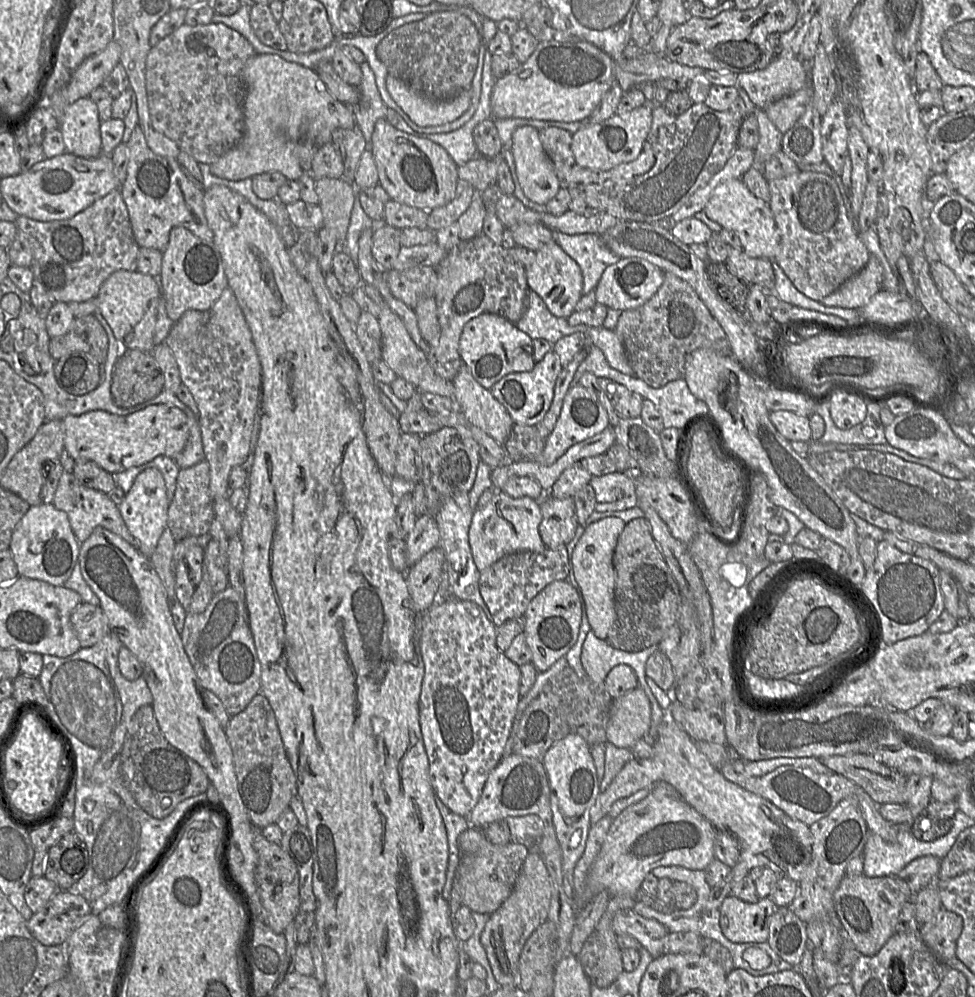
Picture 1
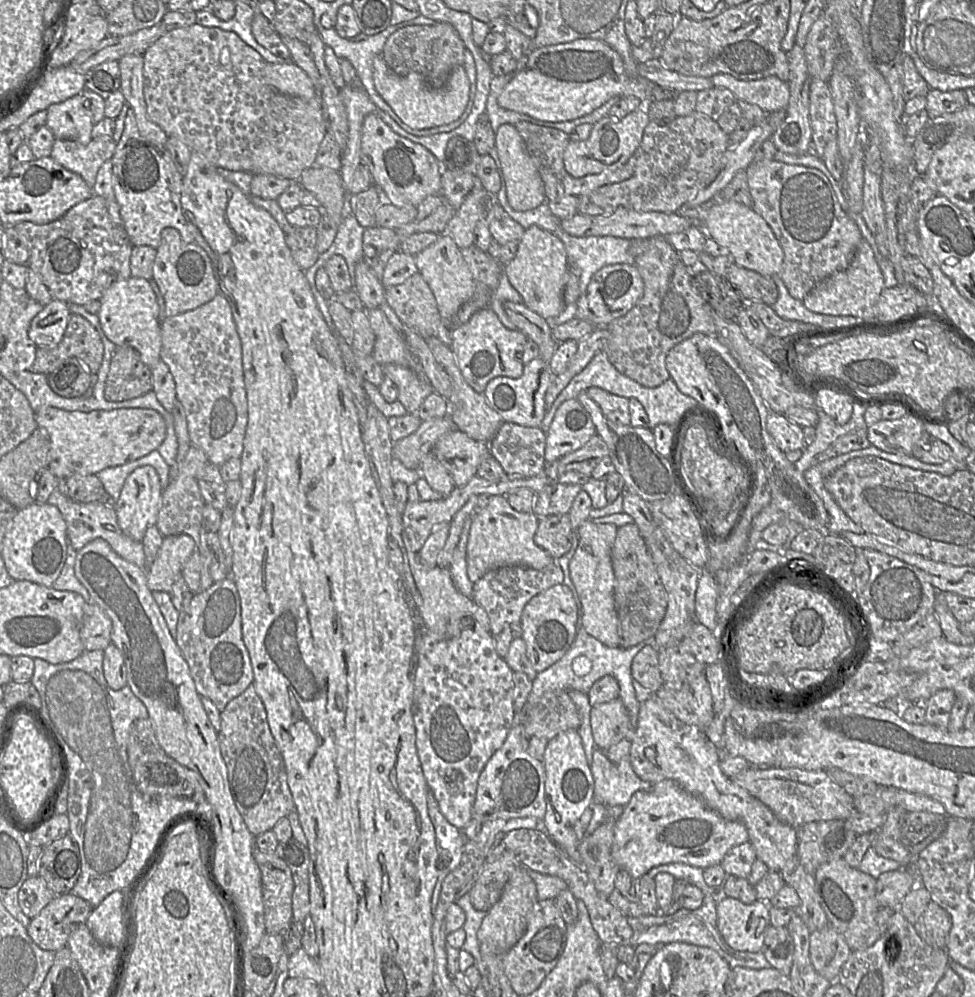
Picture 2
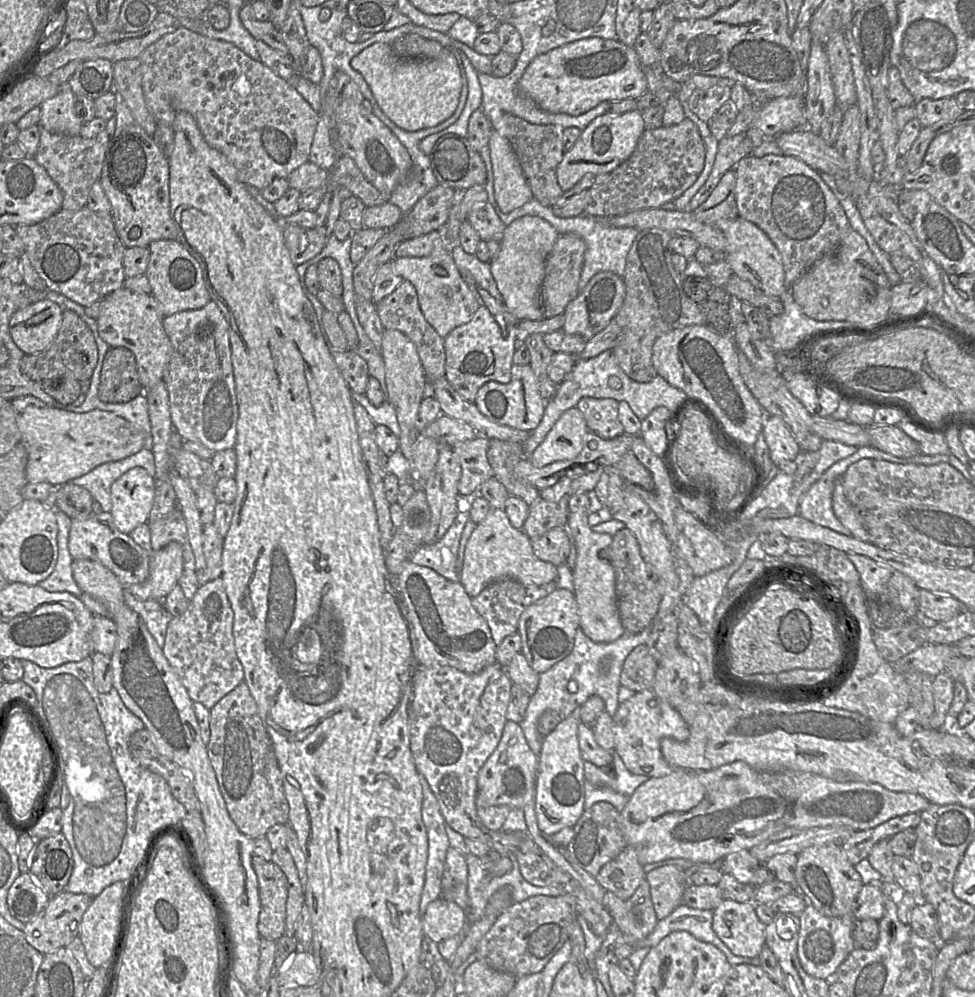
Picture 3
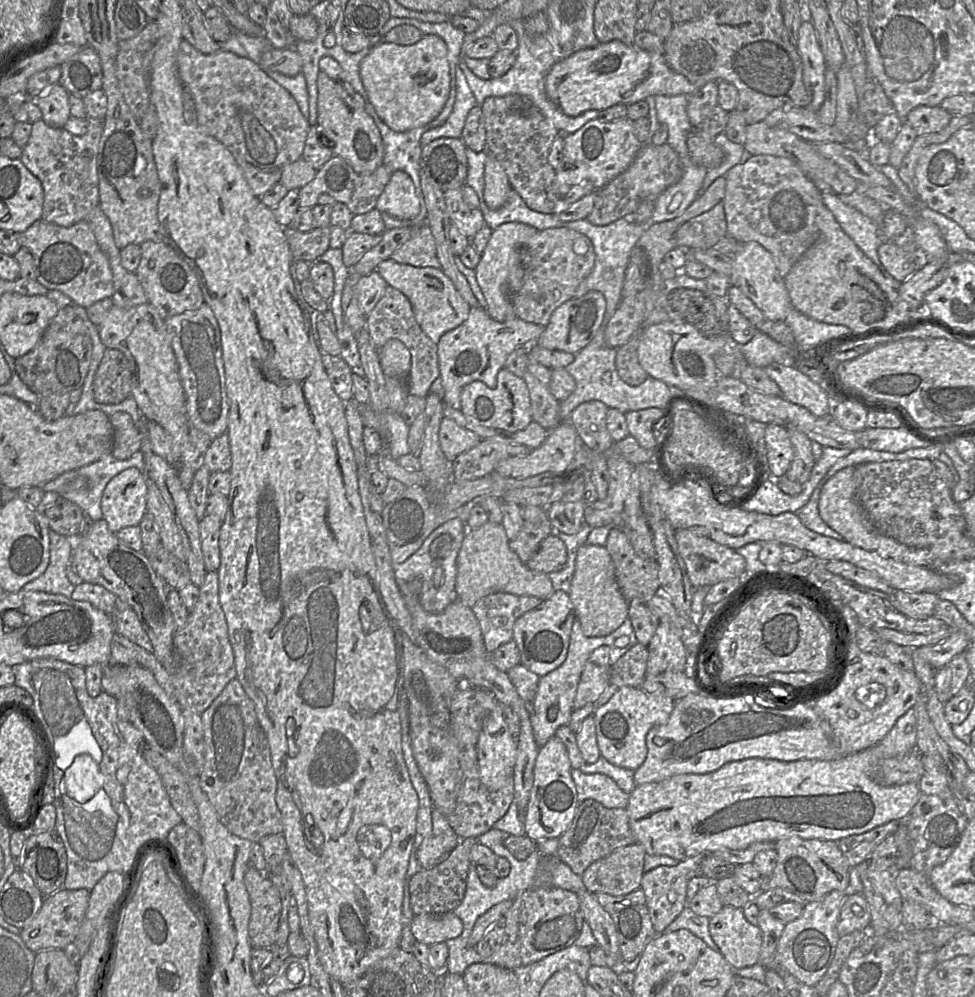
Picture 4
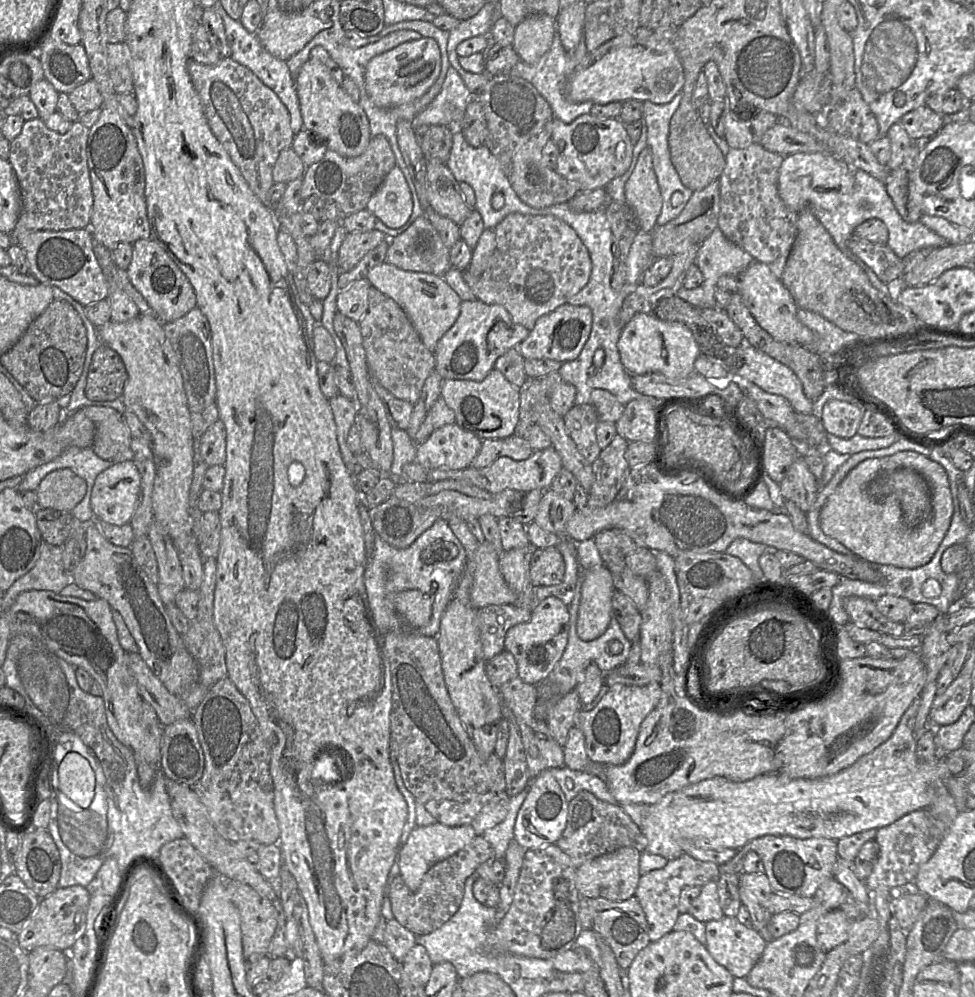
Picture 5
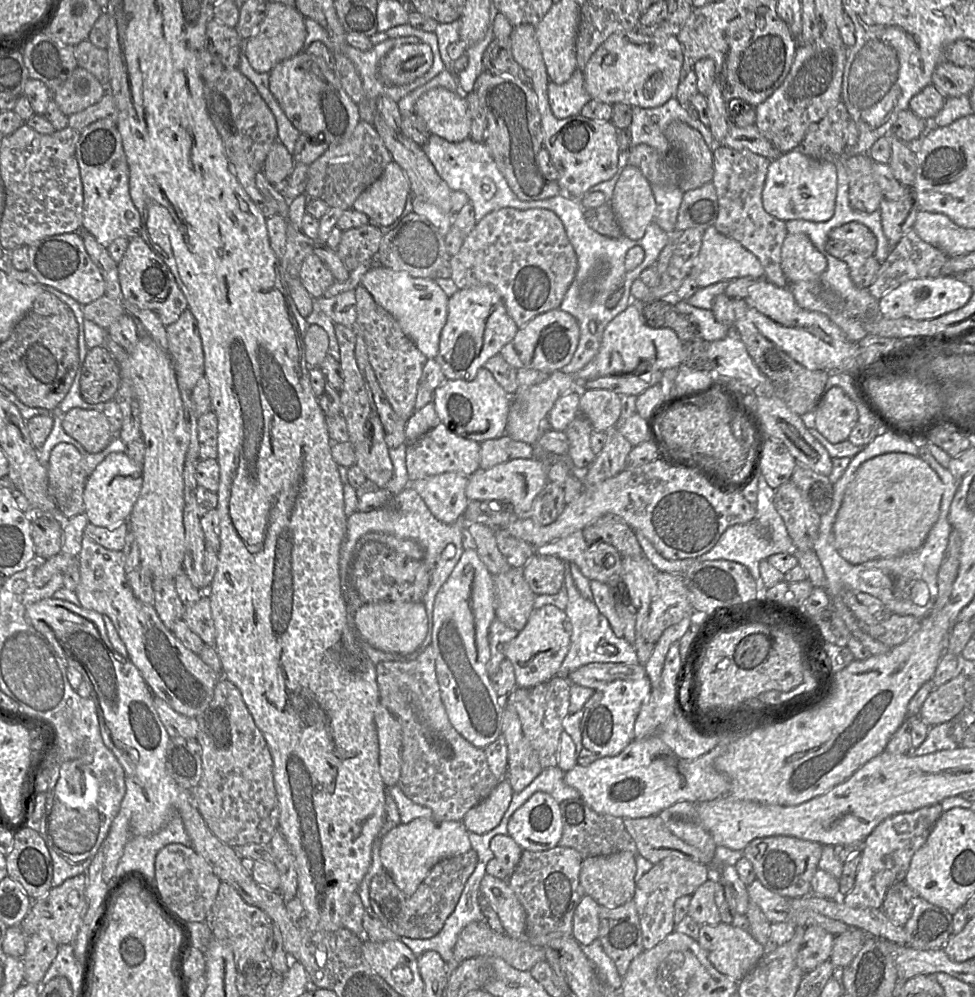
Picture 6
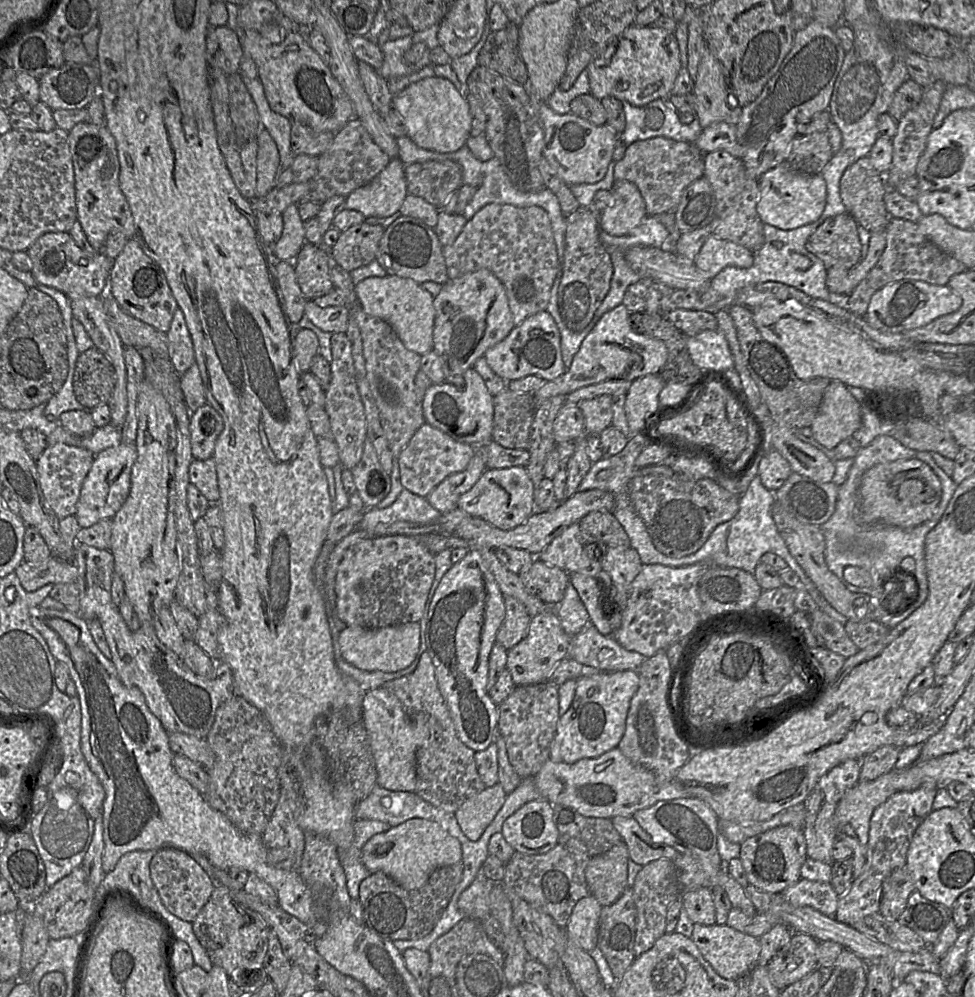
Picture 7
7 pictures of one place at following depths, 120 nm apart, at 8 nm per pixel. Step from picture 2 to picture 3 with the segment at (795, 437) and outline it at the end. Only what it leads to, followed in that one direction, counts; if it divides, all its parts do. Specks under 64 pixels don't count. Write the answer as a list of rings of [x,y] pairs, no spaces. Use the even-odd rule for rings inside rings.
[[[766,416],[762,434],[769,449],[770,459],[777,467],[783,461],[795,460],[801,452],[790,429],[778,416]]]

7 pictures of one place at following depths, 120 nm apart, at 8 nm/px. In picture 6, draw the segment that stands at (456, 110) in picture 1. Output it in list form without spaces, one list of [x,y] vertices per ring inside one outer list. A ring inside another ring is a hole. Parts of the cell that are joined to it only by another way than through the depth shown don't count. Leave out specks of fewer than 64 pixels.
[[[425,43],[393,48],[382,59],[379,75],[384,83],[406,85],[423,76],[433,64],[431,47]]]

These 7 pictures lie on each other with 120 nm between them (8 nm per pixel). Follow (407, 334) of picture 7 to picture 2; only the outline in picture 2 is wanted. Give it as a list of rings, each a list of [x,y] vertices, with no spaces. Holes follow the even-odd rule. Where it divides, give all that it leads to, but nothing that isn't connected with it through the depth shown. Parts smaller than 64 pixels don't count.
[[[446,232],[438,234],[440,236],[433,244],[413,256],[418,273],[423,276],[434,294],[441,318],[452,327],[457,312],[472,297],[475,282],[460,248],[451,235]]]

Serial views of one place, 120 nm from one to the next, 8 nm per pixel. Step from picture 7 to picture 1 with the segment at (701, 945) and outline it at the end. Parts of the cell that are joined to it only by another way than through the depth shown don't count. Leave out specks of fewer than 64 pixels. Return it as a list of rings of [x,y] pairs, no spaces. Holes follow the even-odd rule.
[[[733,895],[720,906],[720,928],[734,943],[764,943],[768,941],[770,921],[777,907],[771,897],[749,903]]]

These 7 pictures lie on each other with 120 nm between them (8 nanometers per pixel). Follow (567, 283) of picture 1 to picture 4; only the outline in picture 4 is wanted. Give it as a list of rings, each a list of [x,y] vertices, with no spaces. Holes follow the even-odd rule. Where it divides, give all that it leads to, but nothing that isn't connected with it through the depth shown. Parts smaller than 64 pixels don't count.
[[[508,222],[498,226],[493,230],[481,253],[480,261],[474,268],[477,283],[485,297],[486,312],[496,321],[503,322],[516,316],[511,297],[523,283],[522,247],[537,231],[535,227],[520,222]]]

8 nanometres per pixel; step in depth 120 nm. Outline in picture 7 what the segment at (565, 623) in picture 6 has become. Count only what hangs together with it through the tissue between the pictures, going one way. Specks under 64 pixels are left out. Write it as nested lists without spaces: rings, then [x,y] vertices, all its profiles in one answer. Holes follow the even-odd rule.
[[[545,611],[532,617],[526,636],[507,651],[506,669],[515,686],[546,681],[556,665],[568,656],[570,639],[555,611]]]

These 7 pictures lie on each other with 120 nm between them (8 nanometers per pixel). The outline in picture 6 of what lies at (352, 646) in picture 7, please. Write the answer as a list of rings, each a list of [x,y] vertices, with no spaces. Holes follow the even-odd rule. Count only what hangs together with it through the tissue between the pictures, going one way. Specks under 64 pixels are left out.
[[[378,602],[361,605],[356,613],[355,629],[361,641],[374,649],[407,655],[423,642],[427,623],[427,614],[422,602]]]

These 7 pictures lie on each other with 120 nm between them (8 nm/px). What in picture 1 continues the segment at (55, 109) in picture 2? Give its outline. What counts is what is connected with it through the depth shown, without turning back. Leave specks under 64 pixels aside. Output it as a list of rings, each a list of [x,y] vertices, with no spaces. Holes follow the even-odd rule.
[[[82,97],[69,104],[59,123],[66,152],[83,158],[96,158],[102,154],[101,120],[96,103]]]

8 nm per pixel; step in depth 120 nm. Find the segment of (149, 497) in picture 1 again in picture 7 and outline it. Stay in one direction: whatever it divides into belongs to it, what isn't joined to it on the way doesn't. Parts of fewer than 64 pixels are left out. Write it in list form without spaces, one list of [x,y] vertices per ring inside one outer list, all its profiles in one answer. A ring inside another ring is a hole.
[[[120,443],[94,456],[92,466],[82,484],[75,517],[81,528],[112,519],[126,501],[131,487],[131,469],[137,459],[135,444]]]

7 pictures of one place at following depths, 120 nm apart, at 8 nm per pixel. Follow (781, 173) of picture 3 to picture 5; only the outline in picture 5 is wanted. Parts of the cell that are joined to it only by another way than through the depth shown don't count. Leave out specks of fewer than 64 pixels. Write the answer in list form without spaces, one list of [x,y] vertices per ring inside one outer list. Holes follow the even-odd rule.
[[[760,144],[747,148],[731,148],[725,156],[726,163],[720,182],[720,214],[718,228],[732,242],[749,252],[756,261],[767,264],[772,273],[781,279],[787,258],[797,235],[799,212],[789,209],[778,194],[778,177],[784,156],[764,149]]]

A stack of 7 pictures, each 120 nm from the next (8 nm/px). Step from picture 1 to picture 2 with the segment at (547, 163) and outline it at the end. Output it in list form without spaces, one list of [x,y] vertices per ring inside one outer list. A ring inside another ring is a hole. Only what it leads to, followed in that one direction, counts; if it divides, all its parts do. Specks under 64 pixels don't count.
[[[513,124],[501,125],[495,133],[495,147],[501,164],[509,205],[517,211],[532,210],[546,201],[545,187],[540,173],[526,150],[525,143]]]

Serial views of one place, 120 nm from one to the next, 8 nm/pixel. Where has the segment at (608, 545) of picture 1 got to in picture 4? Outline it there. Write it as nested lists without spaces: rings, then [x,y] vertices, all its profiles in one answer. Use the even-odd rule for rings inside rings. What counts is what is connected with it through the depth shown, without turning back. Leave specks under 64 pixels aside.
[[[561,500],[548,503],[545,509],[556,533],[573,535],[578,533],[583,525],[585,507],[582,500],[578,502],[563,502]],[[585,543],[579,547],[569,596],[575,608],[576,619],[587,637],[607,636],[628,619],[628,602],[620,592],[614,565],[605,546]]]

